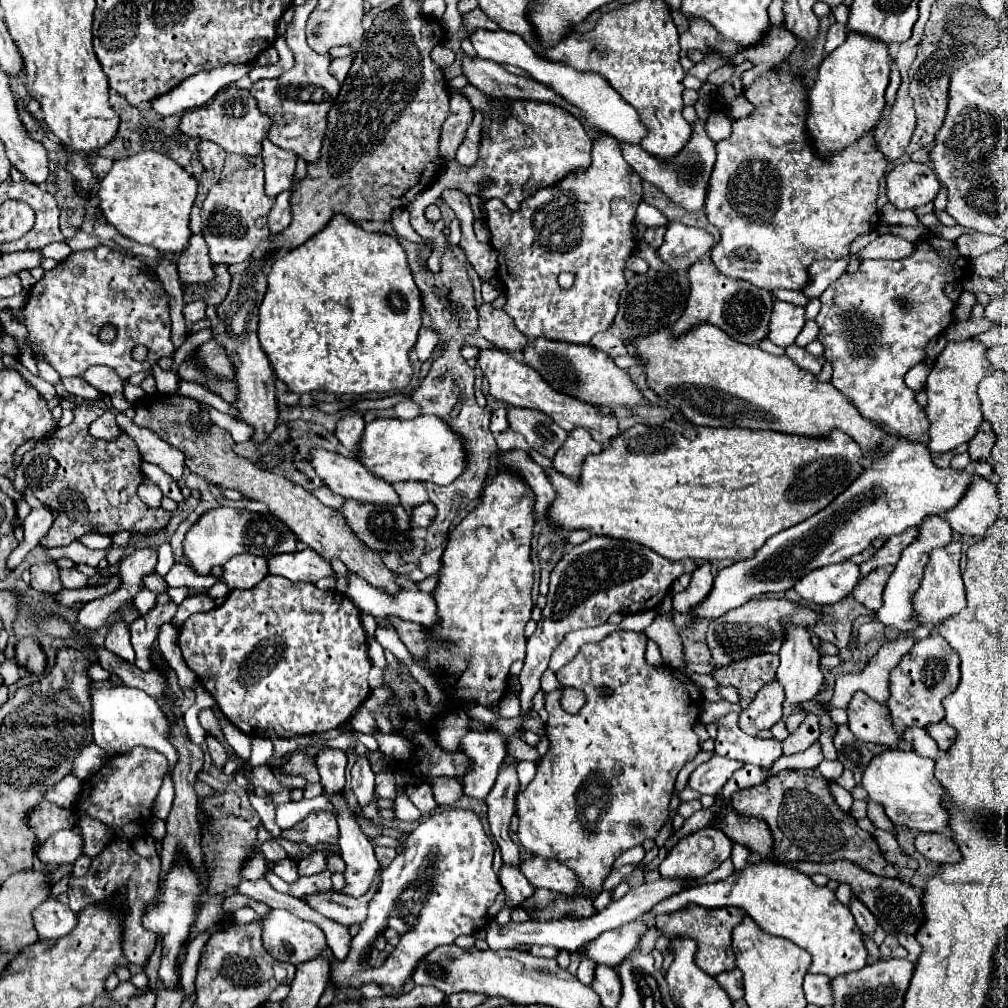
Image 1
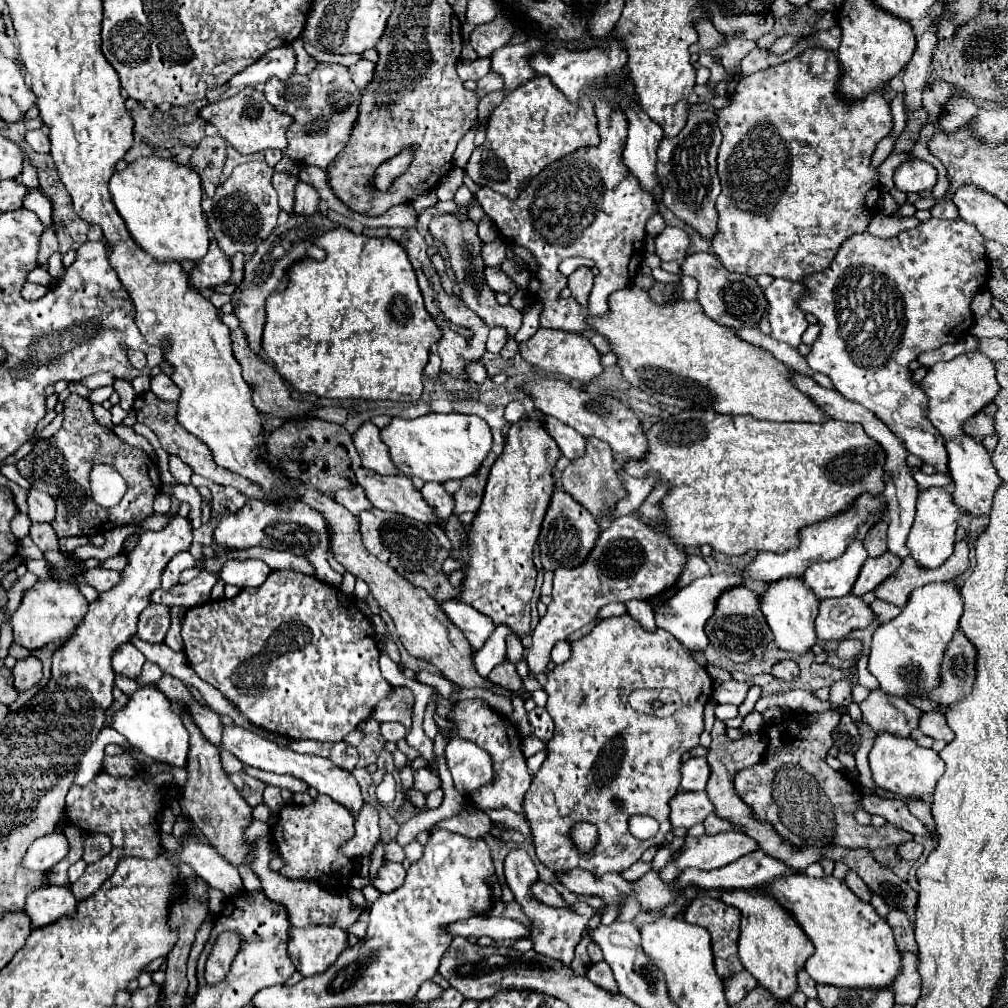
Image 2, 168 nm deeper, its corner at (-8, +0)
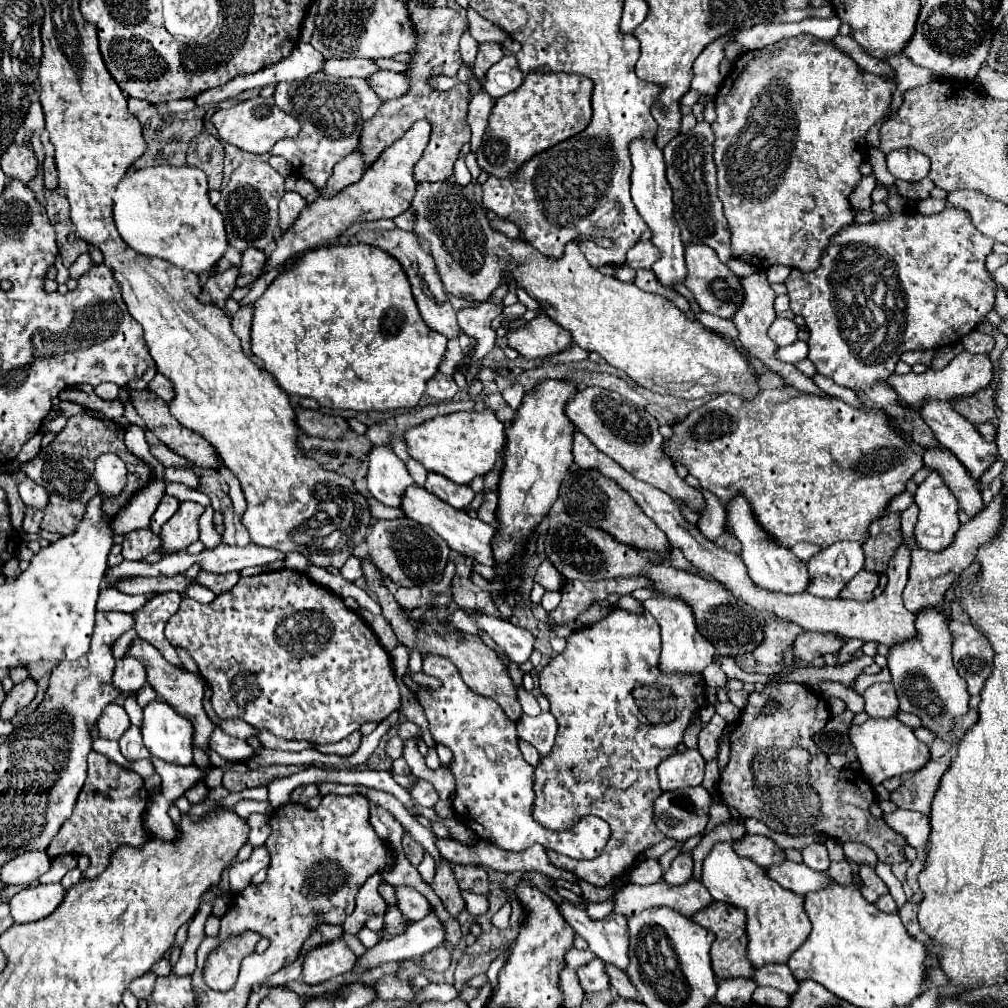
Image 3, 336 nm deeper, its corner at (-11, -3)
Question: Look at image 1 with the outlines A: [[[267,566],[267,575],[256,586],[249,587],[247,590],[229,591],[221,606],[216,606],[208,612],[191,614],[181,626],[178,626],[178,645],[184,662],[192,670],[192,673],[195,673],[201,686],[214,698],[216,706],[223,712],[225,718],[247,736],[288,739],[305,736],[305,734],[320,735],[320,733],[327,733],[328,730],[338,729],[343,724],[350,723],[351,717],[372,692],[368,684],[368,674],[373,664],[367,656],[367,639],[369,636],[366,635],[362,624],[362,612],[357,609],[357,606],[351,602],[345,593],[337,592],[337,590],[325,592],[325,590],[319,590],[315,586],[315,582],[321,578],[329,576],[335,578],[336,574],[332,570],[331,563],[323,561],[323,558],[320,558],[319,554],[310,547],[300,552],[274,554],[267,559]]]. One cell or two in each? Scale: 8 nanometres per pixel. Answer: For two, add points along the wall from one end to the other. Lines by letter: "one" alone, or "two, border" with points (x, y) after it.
A: two, border (267, 573), (276, 574), (292, 581), (310, 581), (314, 583)

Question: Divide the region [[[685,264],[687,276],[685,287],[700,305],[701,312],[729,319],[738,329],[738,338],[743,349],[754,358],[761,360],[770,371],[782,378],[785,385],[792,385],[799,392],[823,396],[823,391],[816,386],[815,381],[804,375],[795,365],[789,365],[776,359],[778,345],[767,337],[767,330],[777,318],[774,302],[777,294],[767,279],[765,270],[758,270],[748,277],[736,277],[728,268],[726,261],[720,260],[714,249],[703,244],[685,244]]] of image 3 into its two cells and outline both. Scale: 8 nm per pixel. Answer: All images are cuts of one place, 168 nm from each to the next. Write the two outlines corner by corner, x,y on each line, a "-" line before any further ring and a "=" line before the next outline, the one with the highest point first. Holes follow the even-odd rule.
685,244
685,264
687,276
685,287
700,305
701,312
716,315
720,318
733,318
742,303
743,289
739,277
728,268
726,261
720,260
714,249
703,244
=
758,270
748,277
740,278
743,289
742,303
738,307
737,313
734,313
730,321
738,329
738,338
743,349
747,350
754,358
761,360
770,371
782,378
785,385
792,385
799,392
813,394
813,396
823,396
823,391
816,386
815,381
804,375
795,365
789,365
776,359
778,345
767,337
767,330
771,323
777,318
777,312
774,310
774,302
777,294
771,287
767,279
765,270

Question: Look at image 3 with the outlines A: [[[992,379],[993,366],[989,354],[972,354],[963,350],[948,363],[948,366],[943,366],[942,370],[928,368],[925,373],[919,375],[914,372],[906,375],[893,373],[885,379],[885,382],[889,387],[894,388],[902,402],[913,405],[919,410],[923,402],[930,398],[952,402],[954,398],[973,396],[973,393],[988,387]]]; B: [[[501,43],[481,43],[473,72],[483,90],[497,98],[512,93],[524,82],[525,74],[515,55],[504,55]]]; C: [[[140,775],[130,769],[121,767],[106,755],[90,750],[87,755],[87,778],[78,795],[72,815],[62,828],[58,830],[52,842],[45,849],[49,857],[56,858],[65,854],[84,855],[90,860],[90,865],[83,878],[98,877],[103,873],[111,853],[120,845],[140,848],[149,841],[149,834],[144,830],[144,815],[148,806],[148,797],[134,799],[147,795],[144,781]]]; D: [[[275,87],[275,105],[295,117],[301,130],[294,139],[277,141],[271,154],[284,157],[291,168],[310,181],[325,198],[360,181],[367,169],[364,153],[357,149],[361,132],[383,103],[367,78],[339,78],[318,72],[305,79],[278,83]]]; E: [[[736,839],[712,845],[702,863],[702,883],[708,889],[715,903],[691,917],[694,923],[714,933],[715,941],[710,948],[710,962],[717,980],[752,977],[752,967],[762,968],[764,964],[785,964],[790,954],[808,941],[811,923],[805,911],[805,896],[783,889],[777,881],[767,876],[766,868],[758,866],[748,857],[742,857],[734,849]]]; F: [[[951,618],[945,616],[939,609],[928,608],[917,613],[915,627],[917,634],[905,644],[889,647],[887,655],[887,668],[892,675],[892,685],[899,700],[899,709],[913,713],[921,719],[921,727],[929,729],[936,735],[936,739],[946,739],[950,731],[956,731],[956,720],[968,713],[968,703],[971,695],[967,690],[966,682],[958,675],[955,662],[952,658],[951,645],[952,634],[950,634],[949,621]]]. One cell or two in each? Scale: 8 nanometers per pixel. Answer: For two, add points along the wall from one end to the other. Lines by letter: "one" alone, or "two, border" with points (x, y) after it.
A: one
B: two, border (505, 56), (502, 56), (487, 71), (482, 85)
C: one
D: two, border (356, 149), (344, 156), (333, 167), (325, 185), (318, 189)
E: two, border (715, 901), (729, 902), (739, 906), (744, 911), (748, 940), (746, 955), (753, 966)
F: one

